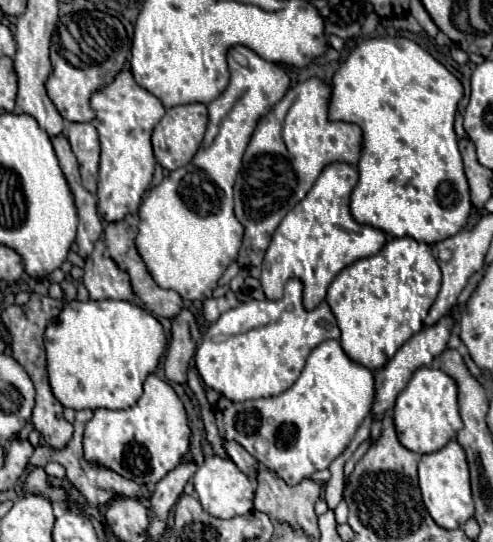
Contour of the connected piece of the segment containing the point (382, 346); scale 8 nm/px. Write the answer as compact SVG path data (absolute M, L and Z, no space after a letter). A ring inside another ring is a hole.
M409 237L389 239L377 255L345 267L327 289L327 303L341 329L341 347L371 371L381 369L407 339L421 331L439 287L441 271L429 245Z

